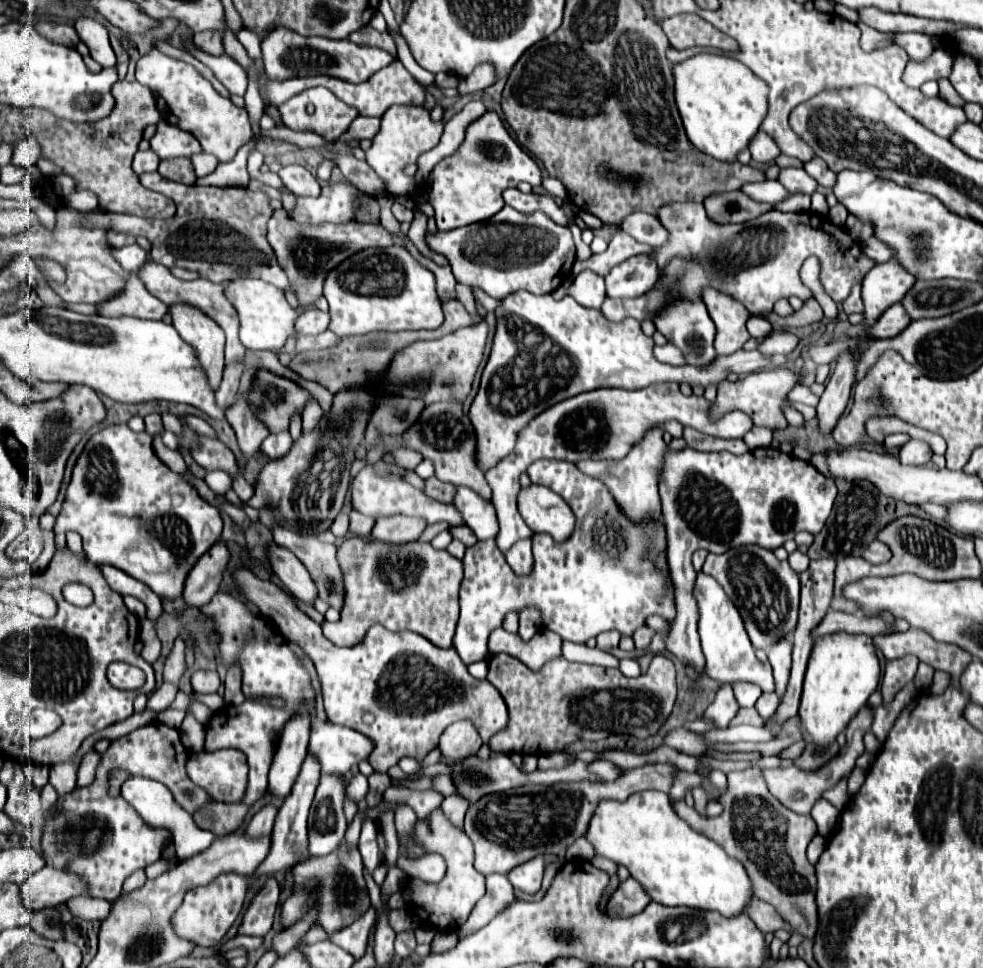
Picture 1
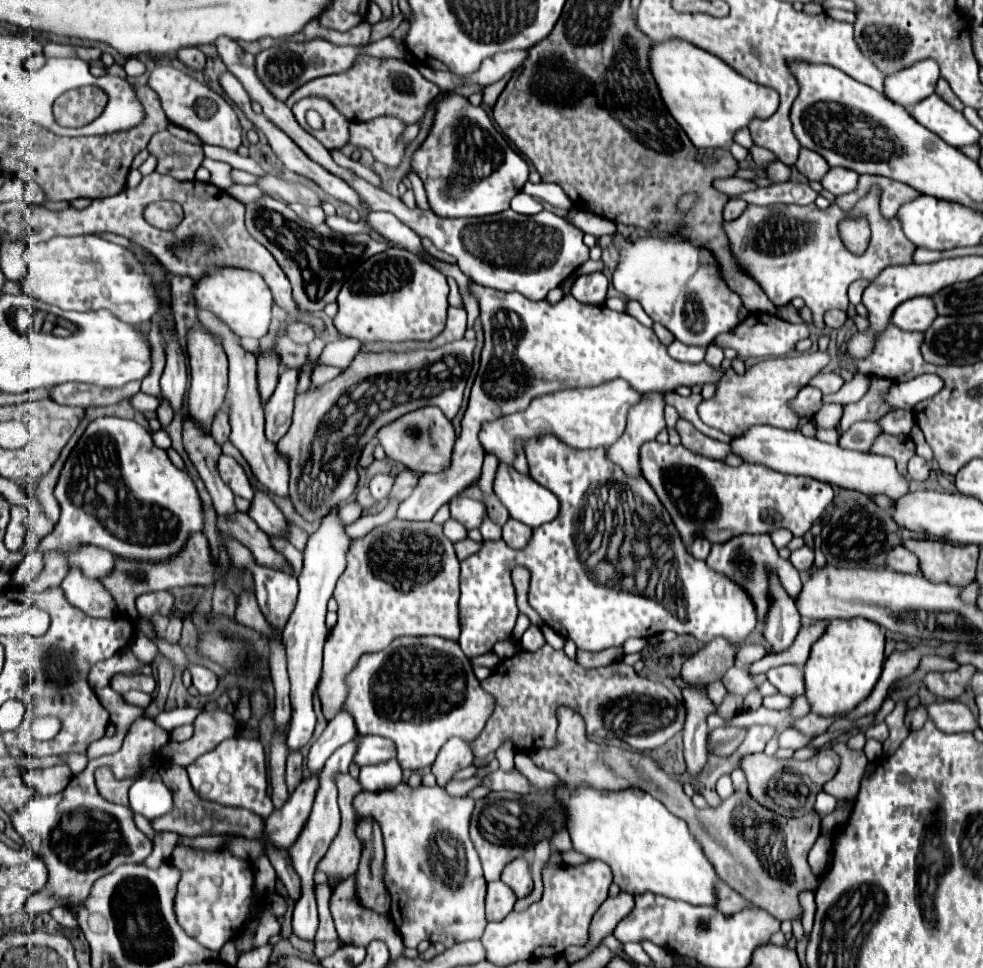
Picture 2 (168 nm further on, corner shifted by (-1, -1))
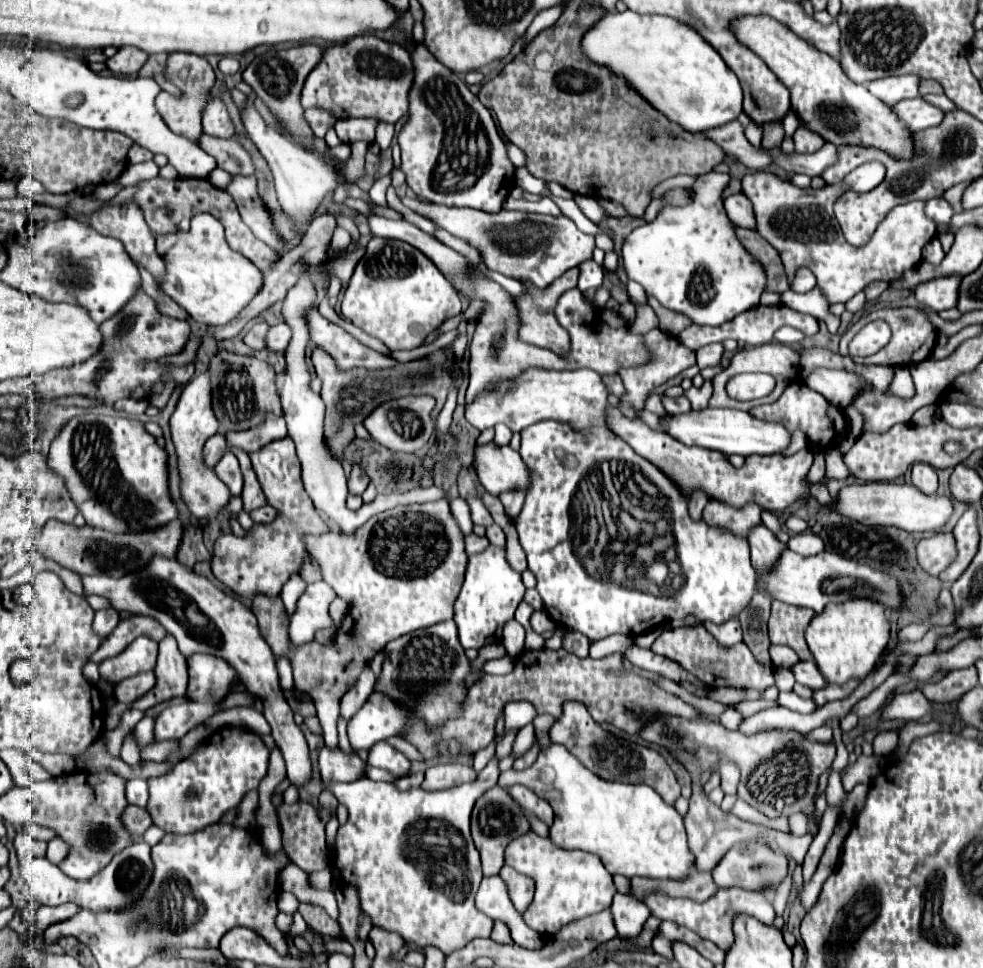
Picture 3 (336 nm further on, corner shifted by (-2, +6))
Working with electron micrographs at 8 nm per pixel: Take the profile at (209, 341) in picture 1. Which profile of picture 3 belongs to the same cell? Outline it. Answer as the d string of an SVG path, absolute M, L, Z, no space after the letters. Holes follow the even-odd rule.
M204 371L196 375L180 395L180 401L176 405L176 411L170 417L170 431L172 431L172 441L178 453L178 467L180 467L180 489L186 505L198 519L212 519L218 517L224 507L228 507L230 493L228 487L216 477L208 465L204 465L204 443L208 437L212 437L218 431L218 421L212 411L212 385L210 385L210 373Z

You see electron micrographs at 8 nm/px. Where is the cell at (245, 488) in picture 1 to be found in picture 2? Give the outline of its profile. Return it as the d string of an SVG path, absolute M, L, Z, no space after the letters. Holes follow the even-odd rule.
M231 456L219 458L219 474L221 474L223 482L233 490L233 494L247 498L247 500L253 498L253 490L251 490L251 484L249 484L243 468Z

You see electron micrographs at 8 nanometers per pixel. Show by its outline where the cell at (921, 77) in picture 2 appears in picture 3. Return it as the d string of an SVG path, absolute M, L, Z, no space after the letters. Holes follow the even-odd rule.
M896 75L896 77L884 77L868 83L868 89L872 95L882 99L888 105L898 103L900 99L912 99L918 95L920 85L918 75Z

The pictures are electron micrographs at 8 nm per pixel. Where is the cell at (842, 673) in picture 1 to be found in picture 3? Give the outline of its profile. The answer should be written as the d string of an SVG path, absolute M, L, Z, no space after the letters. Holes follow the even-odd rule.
M846 601L842 605L828 605L824 613L816 615L806 629L806 643L812 651L812 659L816 661L828 685L844 685L854 679L860 681L868 673L872 673L872 669L876 667L880 655L888 645L888 639L890 639L890 621L886 617L886 609L874 601Z

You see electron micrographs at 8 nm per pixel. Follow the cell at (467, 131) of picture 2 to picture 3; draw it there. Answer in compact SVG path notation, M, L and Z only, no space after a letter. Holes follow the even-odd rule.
M424 45L416 47L416 51L412 53L412 61L416 65L416 79L410 91L410 119L398 135L402 151L400 169L406 173L408 187L418 197L428 199L430 203L440 203L448 207L472 207L488 213L500 211L504 199L514 187L516 167L508 159L506 143L498 135L490 111L466 87L466 83L458 79L458 75L452 73L446 65L436 61L436 57Z

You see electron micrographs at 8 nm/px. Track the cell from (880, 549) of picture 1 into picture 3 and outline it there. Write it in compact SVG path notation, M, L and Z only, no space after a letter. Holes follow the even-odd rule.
M940 531L928 539L922 539L916 545L916 561L918 565L930 573L938 575L946 565L950 565L956 557L956 545L950 531Z

